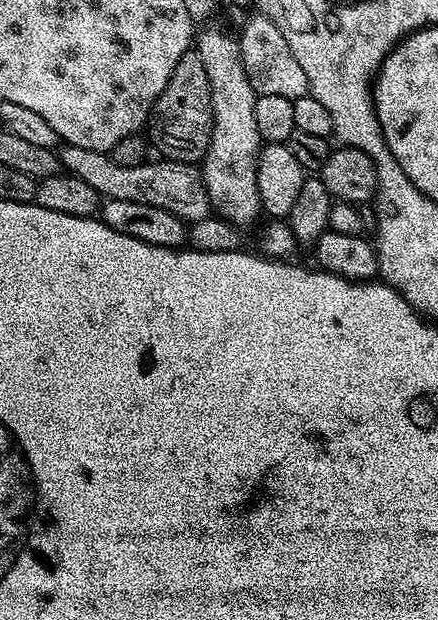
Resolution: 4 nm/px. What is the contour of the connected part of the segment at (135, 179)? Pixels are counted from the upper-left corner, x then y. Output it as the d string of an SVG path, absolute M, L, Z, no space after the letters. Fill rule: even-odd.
M66 144L61 149L62 167L67 173L92 186L99 197L106 200L140 202L144 206L156 206L176 214L183 222L205 220L211 215L212 207L201 171L195 165L182 164L179 160L163 159L155 164L143 163L138 166L120 166L107 153L84 150L84 146Z

